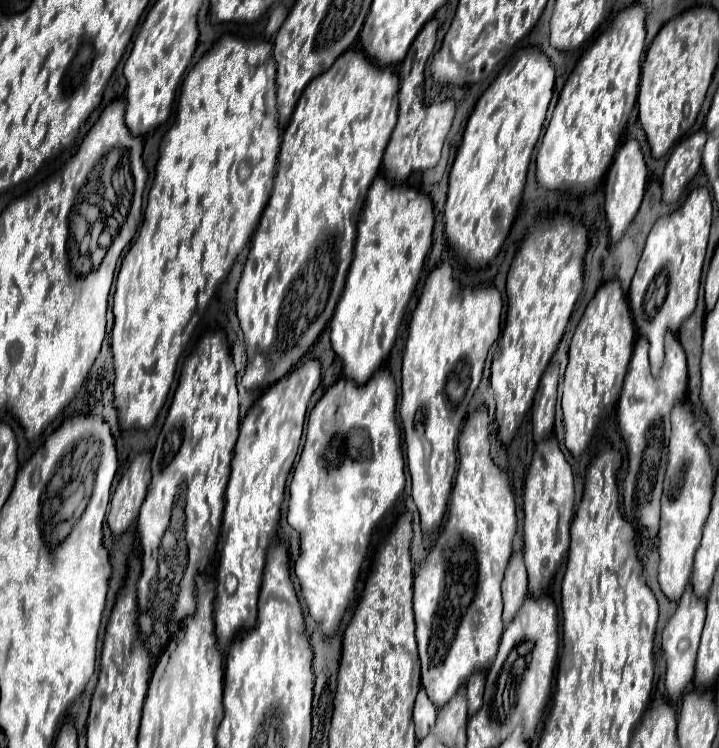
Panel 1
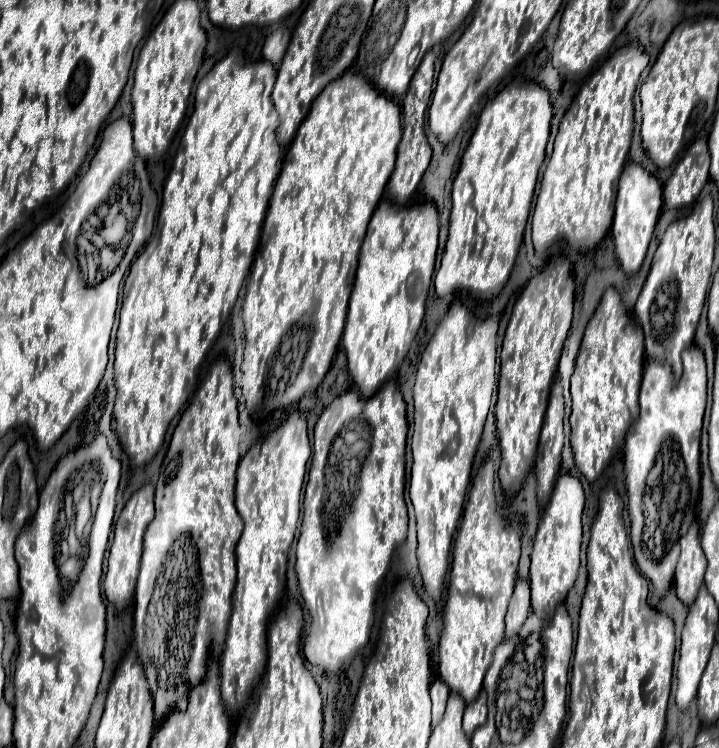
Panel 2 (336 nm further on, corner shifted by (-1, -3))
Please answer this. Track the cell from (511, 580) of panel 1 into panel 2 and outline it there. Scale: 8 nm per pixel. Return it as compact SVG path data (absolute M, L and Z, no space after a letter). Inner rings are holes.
M518 580L506 614L506 638L514 638L518 634L528 612L530 612L530 582Z

